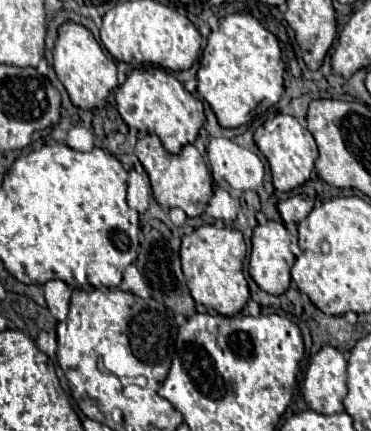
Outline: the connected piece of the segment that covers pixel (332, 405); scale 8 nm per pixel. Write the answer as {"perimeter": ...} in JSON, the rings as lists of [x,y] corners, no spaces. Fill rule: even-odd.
{"perimeter":[[[323,346],[311,360],[303,396],[307,406],[319,414],[343,412],[343,398],[347,394],[347,360],[333,346]]]}

